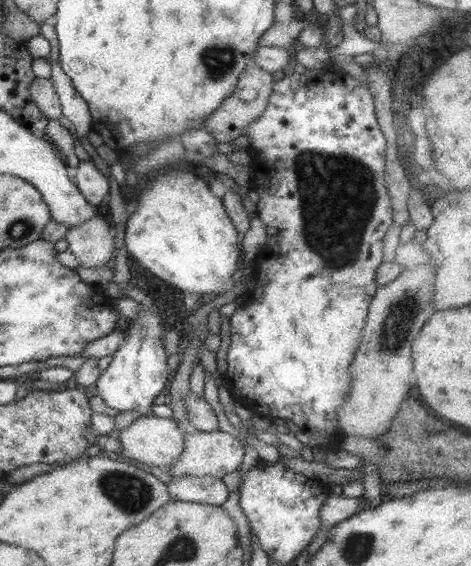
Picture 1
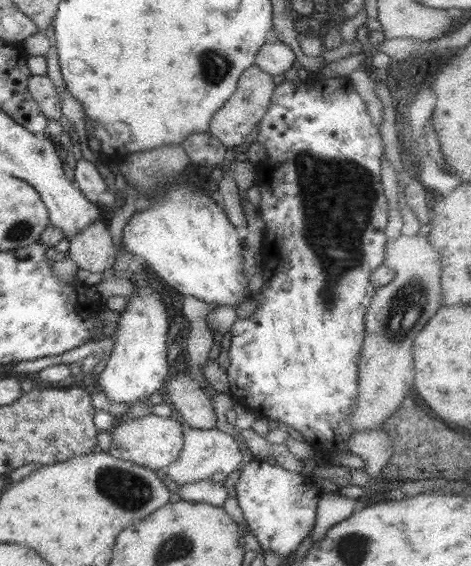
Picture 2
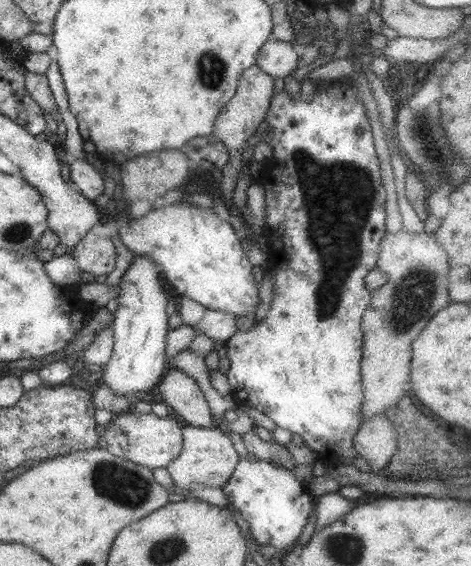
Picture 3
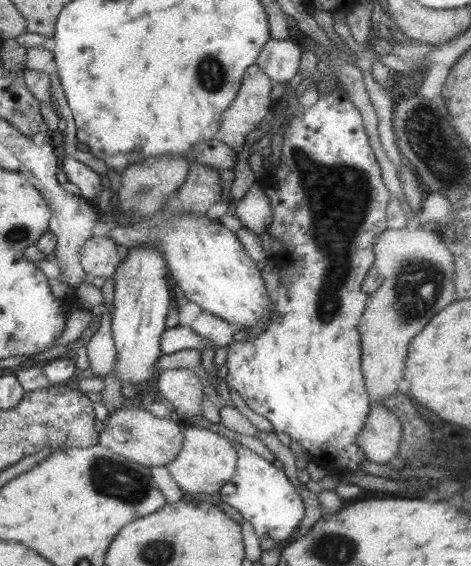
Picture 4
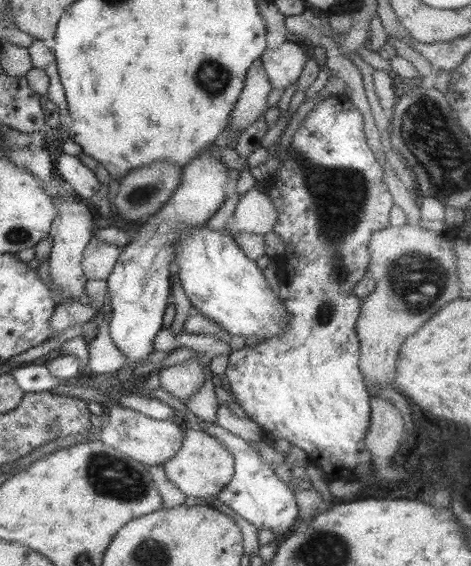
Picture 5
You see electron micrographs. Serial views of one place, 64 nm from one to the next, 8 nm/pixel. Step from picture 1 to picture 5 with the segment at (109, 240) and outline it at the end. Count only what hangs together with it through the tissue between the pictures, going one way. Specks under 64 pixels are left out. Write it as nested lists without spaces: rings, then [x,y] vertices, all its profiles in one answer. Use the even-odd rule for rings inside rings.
[[[94,236],[86,245],[81,262],[86,278],[105,281],[110,276],[120,254],[116,244],[108,244]]]

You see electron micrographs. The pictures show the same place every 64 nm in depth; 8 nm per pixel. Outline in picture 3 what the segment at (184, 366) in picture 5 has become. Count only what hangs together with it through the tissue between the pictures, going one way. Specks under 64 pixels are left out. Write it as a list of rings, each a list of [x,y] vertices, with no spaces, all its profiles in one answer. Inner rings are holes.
[[[170,369],[158,384],[164,403],[176,411],[188,425],[213,428],[213,415],[202,389],[194,378]]]

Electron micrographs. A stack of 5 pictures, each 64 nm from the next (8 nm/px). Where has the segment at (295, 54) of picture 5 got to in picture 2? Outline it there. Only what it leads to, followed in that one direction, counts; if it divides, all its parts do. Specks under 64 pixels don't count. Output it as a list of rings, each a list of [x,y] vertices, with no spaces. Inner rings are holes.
[[[272,41],[264,43],[256,53],[255,64],[264,72],[276,76],[285,74],[295,60],[296,55],[288,45],[280,41]]]

